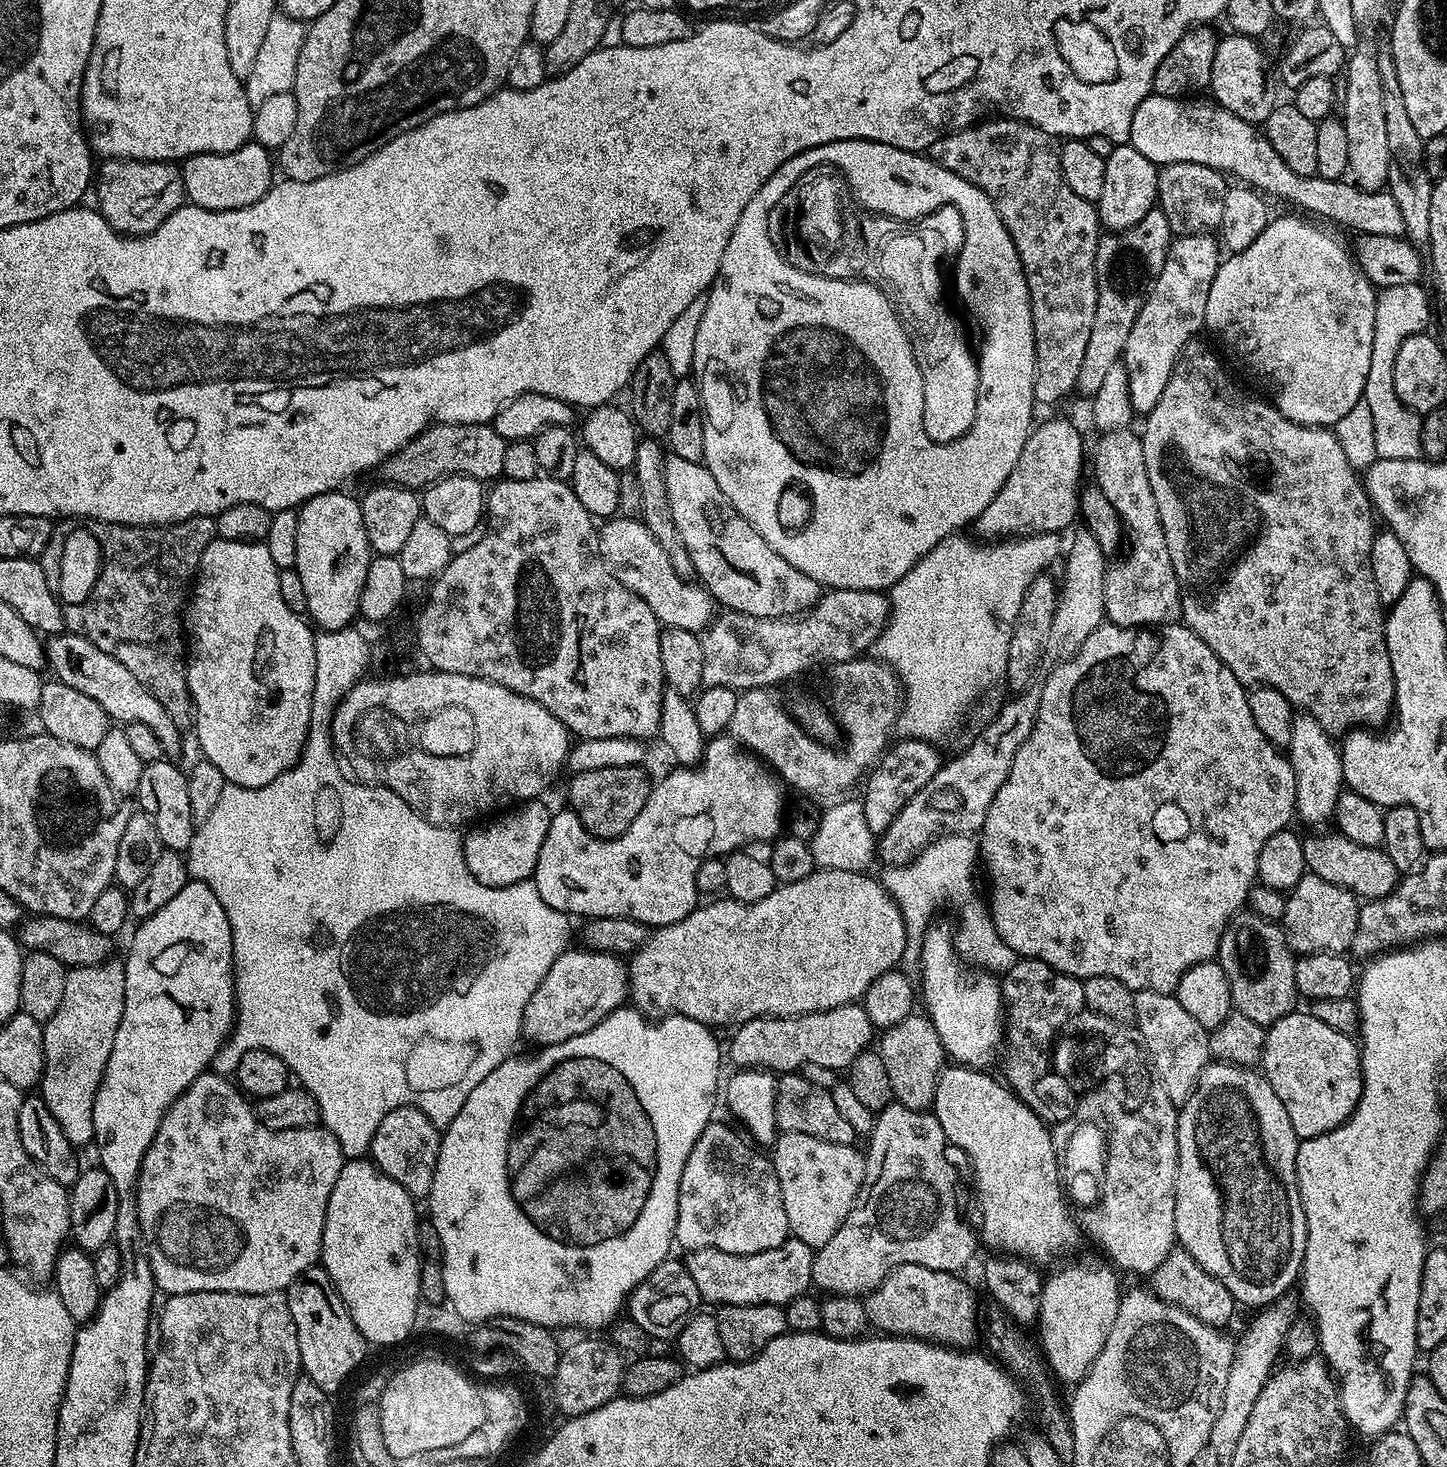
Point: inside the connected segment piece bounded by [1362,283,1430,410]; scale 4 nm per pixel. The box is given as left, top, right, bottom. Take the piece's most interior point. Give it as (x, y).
(1401, 311)

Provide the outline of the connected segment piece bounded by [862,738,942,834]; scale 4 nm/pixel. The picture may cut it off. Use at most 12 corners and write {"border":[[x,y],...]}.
{"border":[[895,741],[867,773],[866,826],[888,829],[938,774],[935,743]]}

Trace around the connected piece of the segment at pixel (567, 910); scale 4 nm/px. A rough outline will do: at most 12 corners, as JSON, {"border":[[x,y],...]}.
{"border":[[731,734],[600,840],[552,812],[534,883],[583,918],[673,924],[694,874],[786,824]]}

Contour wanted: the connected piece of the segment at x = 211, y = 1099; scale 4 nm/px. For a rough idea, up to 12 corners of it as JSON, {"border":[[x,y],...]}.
{"border":[[204,1072],[140,1163],[157,1289],[284,1292],[346,1163]]}

